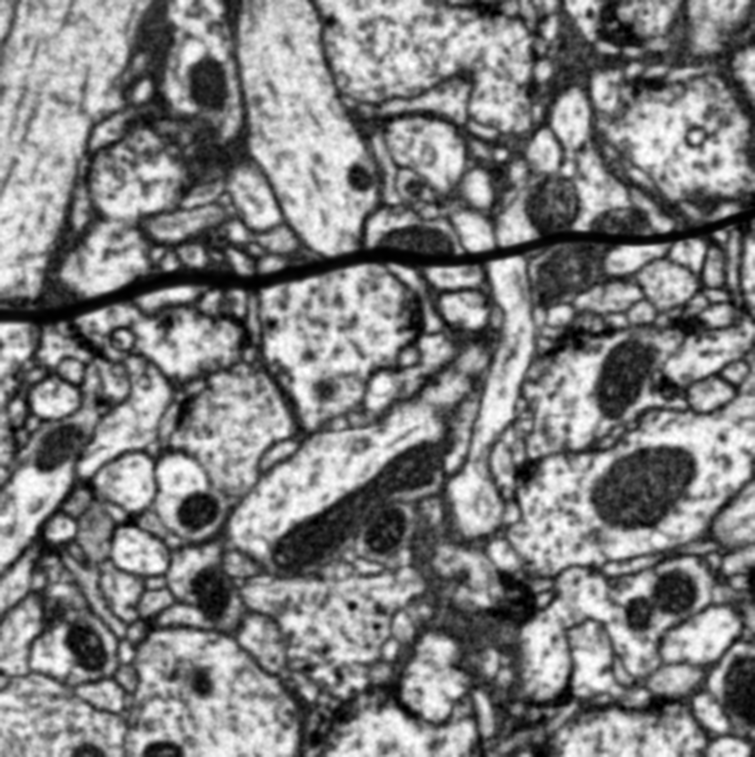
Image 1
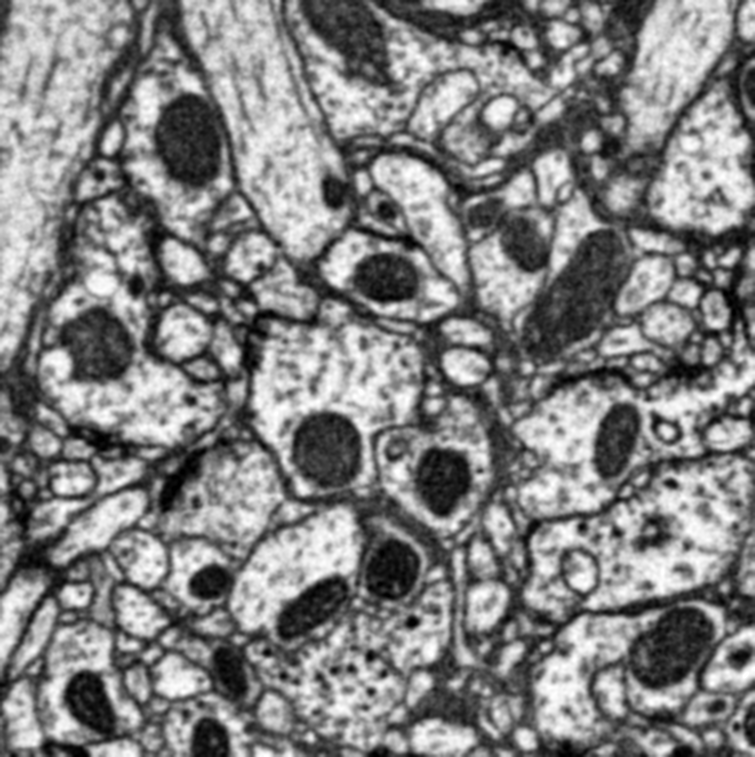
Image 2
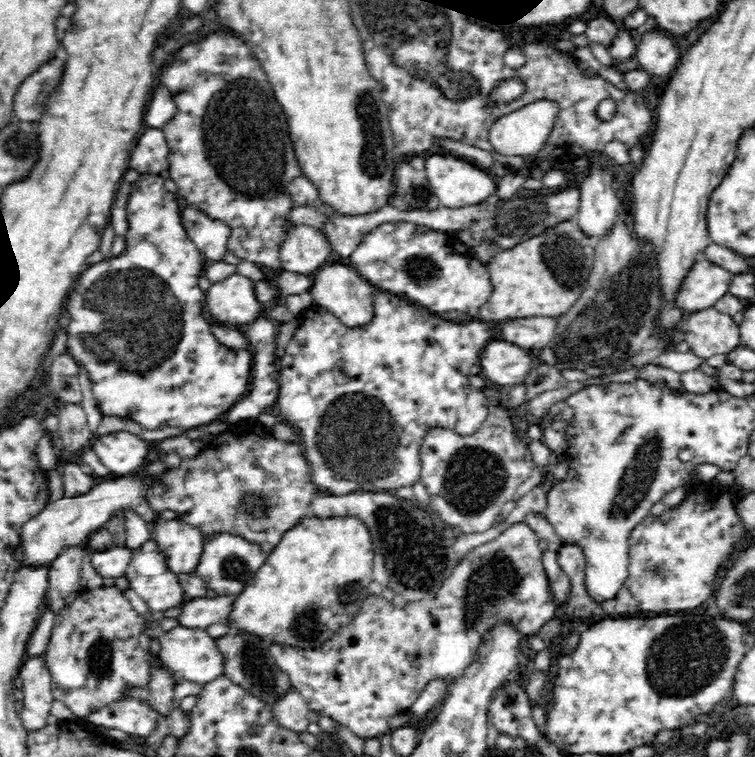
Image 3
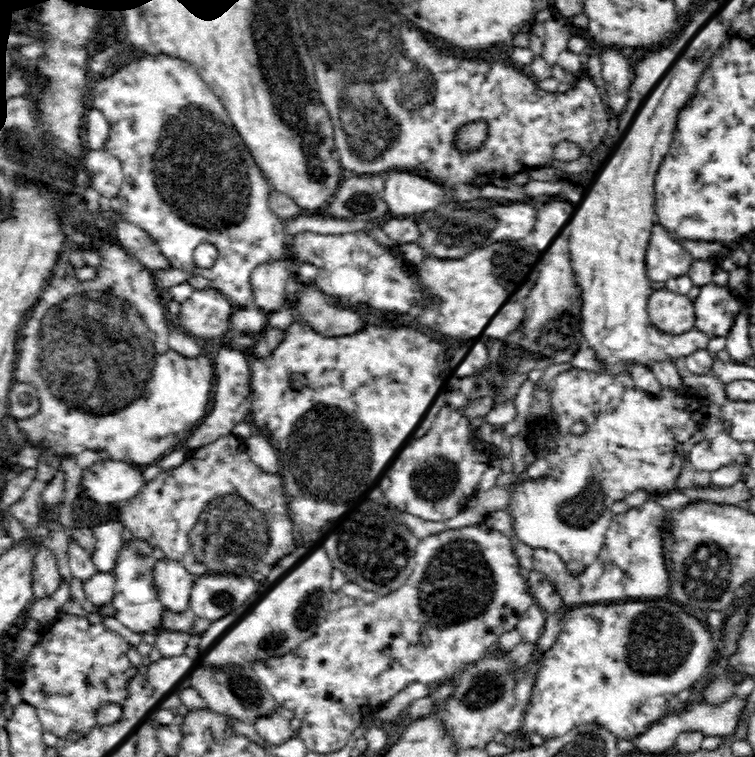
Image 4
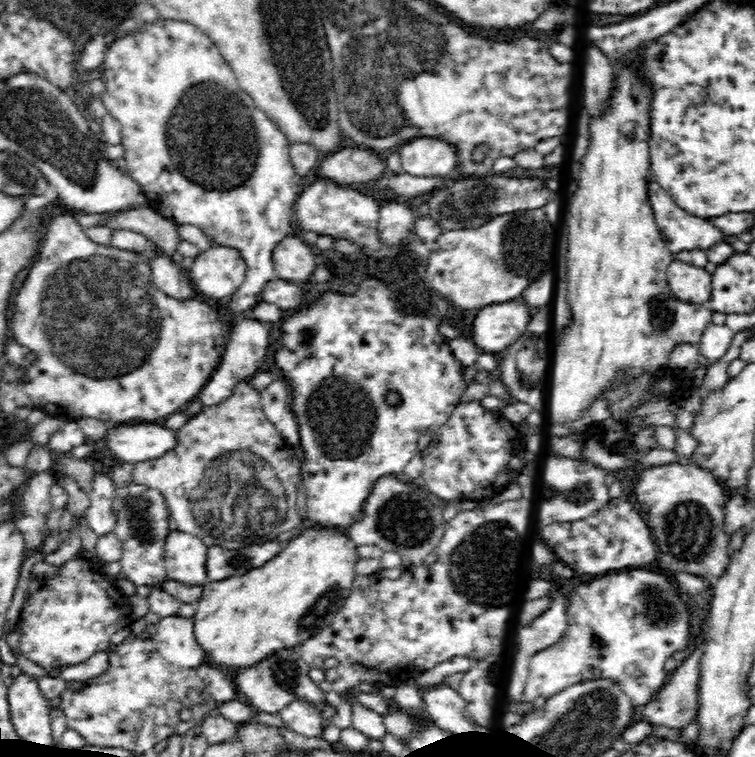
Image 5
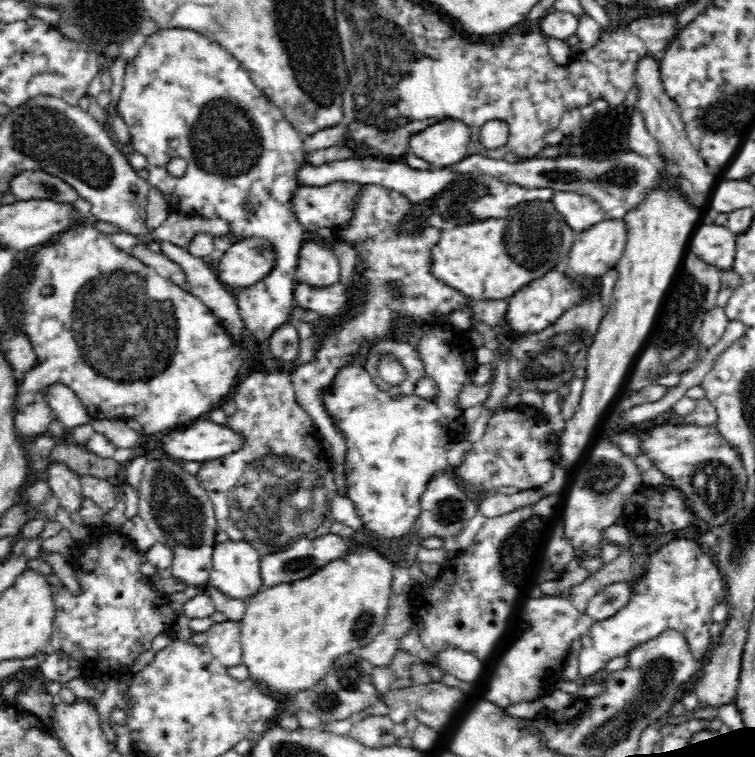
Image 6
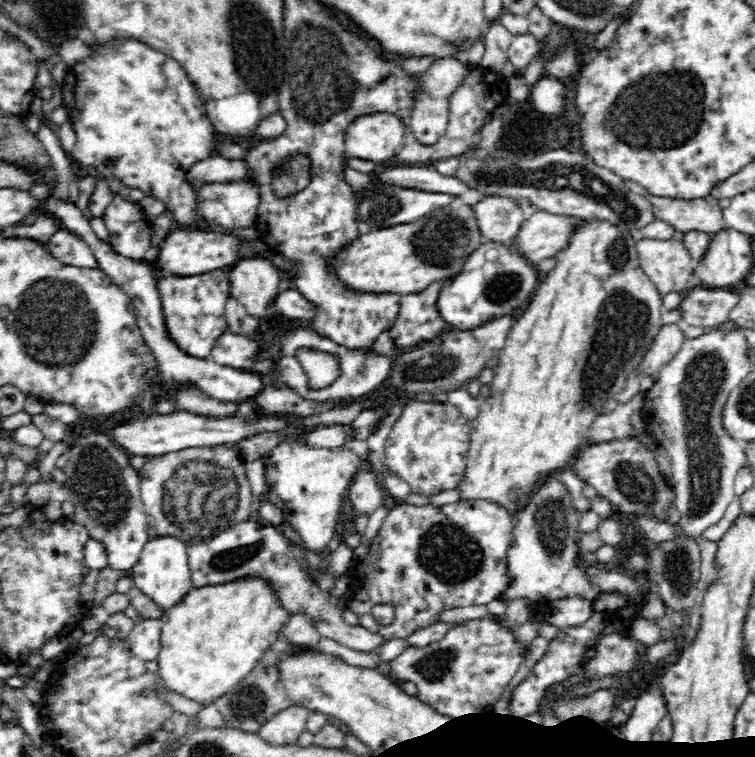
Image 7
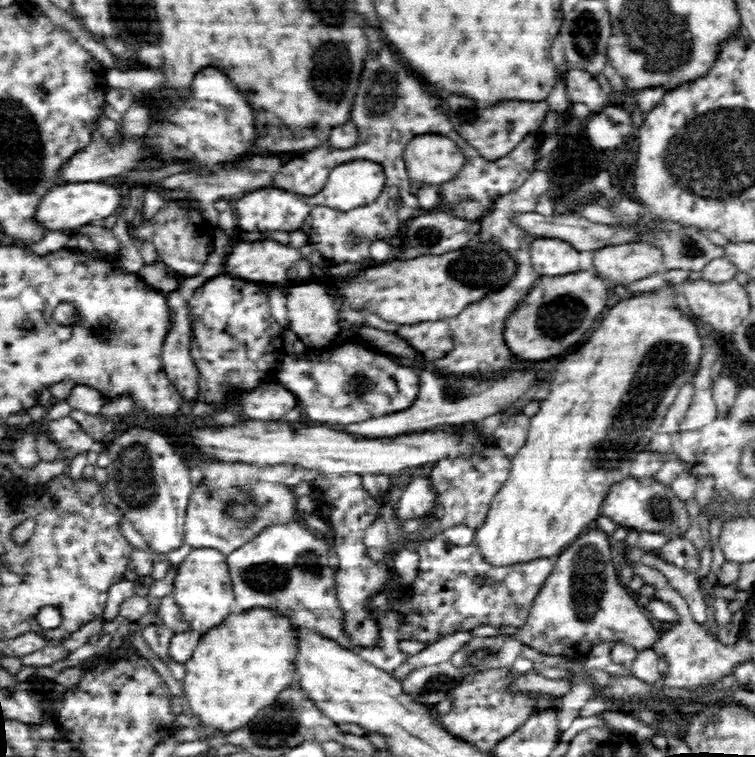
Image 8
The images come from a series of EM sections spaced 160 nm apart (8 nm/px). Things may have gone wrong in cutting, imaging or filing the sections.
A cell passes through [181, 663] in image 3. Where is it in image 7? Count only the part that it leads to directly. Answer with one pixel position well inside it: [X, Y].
[146, 638]

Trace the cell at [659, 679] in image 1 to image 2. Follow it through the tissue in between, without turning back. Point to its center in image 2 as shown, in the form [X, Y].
[707, 706]

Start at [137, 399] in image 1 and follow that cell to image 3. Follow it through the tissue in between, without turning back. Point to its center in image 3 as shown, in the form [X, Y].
[71, 521]

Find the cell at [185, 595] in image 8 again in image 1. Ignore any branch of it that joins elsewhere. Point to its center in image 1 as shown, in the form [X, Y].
[131, 483]

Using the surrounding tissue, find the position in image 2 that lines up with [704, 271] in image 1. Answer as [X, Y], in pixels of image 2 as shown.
[698, 312]

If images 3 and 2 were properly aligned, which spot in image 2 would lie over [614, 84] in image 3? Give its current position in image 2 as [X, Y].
[558, 79]

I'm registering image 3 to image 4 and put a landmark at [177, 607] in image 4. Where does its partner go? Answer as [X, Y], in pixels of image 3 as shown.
[192, 578]

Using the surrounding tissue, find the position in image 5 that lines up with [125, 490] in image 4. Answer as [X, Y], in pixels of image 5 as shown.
[134, 454]

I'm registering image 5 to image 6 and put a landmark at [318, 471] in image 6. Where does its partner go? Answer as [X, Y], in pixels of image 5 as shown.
[280, 471]

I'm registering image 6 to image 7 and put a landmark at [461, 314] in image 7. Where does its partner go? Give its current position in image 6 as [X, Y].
[540, 318]

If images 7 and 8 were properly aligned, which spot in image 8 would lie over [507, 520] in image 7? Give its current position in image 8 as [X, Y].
[546, 550]

